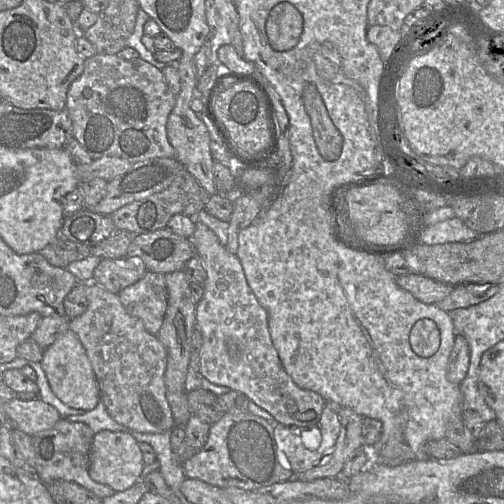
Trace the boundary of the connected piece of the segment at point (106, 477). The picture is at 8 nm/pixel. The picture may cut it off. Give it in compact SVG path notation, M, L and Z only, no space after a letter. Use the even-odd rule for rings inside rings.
M102 430L93 437L89 452L89 475L92 480L111 487L115 492L122 492L141 479L144 468L139 442L130 434Z

